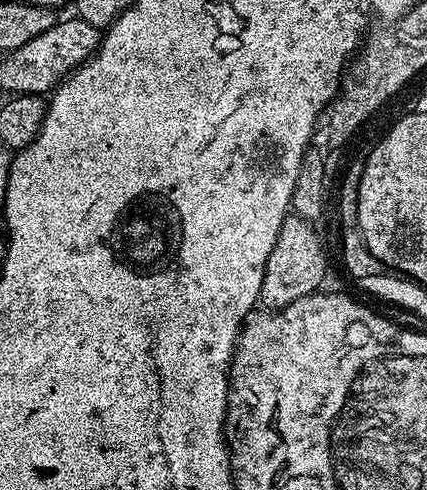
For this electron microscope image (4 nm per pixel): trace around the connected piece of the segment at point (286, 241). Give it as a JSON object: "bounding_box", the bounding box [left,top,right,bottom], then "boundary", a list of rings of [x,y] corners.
{"bounding_box":[260,217,326,308],"boundary":[[[288,217],[284,221],[264,269],[260,300],[263,308],[287,307],[292,305],[292,301],[300,301],[300,297],[314,294],[325,284],[322,282],[326,279],[326,255],[322,252],[322,243],[317,233],[310,227],[313,226],[307,220],[297,217]]]}

